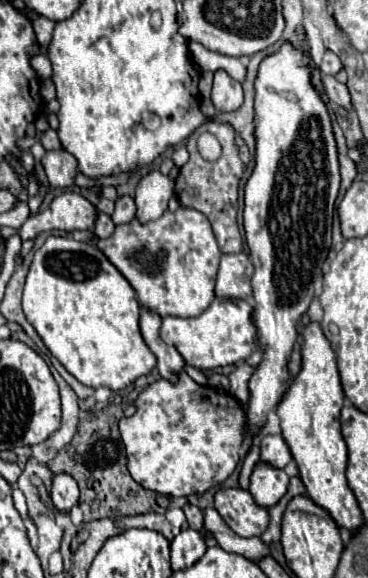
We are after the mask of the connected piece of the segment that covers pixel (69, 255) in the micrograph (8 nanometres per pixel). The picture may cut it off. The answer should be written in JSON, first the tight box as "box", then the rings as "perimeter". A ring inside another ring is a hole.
{"box":[23,237,157,389],"perimeter":[[[47,237],[47,241],[35,251],[27,273],[23,289],[23,311],[59,363],[77,381],[91,389],[125,389],[137,377],[147,375],[157,365],[157,357],[149,351],[139,331],[139,301],[135,289],[91,243],[81,243],[71,237]]]}

